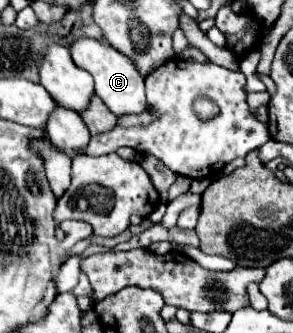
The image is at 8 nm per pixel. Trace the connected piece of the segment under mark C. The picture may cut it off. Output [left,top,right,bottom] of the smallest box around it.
[71,39,147,115]

